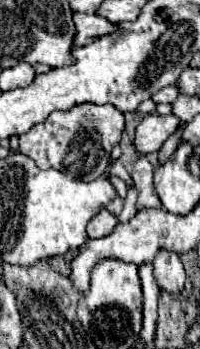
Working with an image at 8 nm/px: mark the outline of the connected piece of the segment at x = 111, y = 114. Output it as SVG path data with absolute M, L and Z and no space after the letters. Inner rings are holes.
M81 103L69 111L54 111L45 122L33 126L27 135L19 137L19 153L31 157L39 169L57 169L69 179L91 181L105 173L111 147L121 141L125 129L123 113L113 105ZM73 145L73 151L71 151Z

